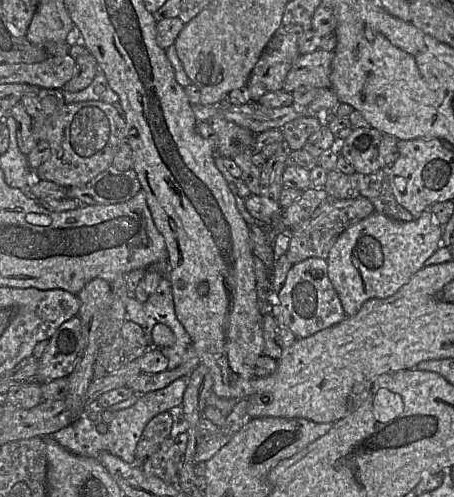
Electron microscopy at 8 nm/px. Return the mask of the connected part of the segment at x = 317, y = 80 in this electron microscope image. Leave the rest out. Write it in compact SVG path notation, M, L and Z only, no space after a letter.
M318 49L312 53L300 54L288 72L282 90L292 93L299 87L329 89L334 51Z

